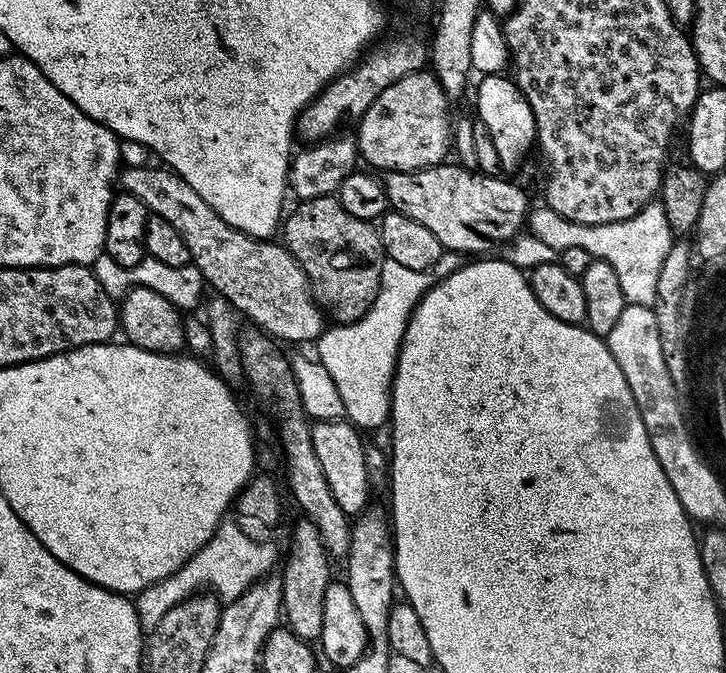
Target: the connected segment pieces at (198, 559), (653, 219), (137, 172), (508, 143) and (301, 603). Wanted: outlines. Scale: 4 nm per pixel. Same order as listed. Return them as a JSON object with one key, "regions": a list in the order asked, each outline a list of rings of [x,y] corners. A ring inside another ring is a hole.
{"regions":[[[[232,518],[221,520],[216,533],[184,563],[170,578],[162,578],[162,582],[146,586],[135,593],[134,603],[140,619],[140,627],[145,633],[152,632],[158,622],[162,622],[162,614],[166,610],[174,610],[188,596],[195,596],[207,590],[221,602],[236,600],[250,585],[273,571],[272,563],[276,556],[272,553],[271,543],[251,540]]],[[[659,202],[646,205],[638,214],[622,222],[598,226],[570,222],[562,218],[562,214],[554,214],[554,210],[546,206],[539,207],[533,207],[528,214],[526,228],[531,235],[548,244],[558,242],[561,249],[581,247],[589,251],[592,259],[610,262],[611,268],[618,274],[622,294],[626,294],[628,303],[651,308],[652,303],[656,301],[658,270],[662,270],[662,261],[666,258],[666,254],[670,254],[670,246],[674,242],[672,227],[670,222],[666,222],[666,210],[662,210]]],[[[163,166],[152,167],[125,167],[118,177],[119,187],[145,204],[149,213],[166,218],[182,234],[182,242],[186,242],[192,264],[202,274],[205,285],[230,301],[245,321],[253,320],[259,331],[277,342],[319,340],[326,328],[325,313],[312,296],[302,266],[283,243],[271,244],[271,239],[251,236],[230,226],[177,172]]],[[[504,74],[483,75],[476,90],[476,116],[485,122],[486,128],[497,147],[498,160],[501,171],[506,174],[516,171],[529,154],[531,148],[535,147],[536,123],[533,111],[525,96],[521,94],[520,88],[515,81]]],[[[305,518],[298,519],[296,525],[292,528],[292,541],[288,544],[288,557],[284,560],[284,572],[279,573],[280,578],[280,603],[282,605],[283,623],[298,638],[309,642],[319,641],[322,634],[322,602],[326,598],[326,586],[333,583],[332,564],[333,557],[329,556],[322,538],[318,534],[318,526]]]]}

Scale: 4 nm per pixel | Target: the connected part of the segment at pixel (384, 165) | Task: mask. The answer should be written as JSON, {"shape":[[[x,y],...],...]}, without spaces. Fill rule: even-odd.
{"shape":[[[421,70],[410,74],[406,78],[398,78],[394,86],[386,86],[378,98],[366,110],[366,114],[358,122],[360,132],[355,133],[359,155],[376,170],[387,170],[389,172],[413,172],[419,168],[430,168],[434,164],[441,163],[444,156],[449,154],[450,145],[453,143],[453,125],[448,116],[448,104],[450,98],[442,90],[438,78],[431,70]]]}

